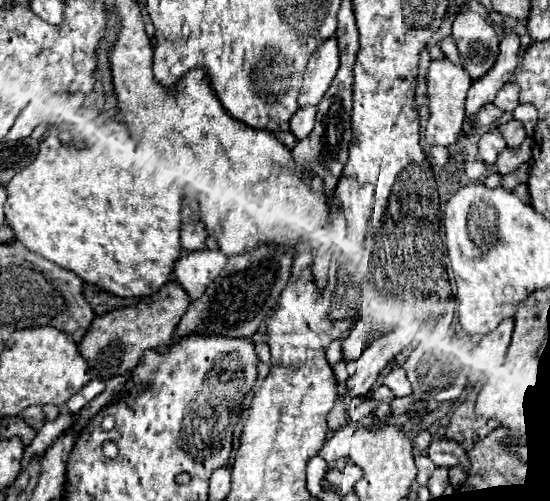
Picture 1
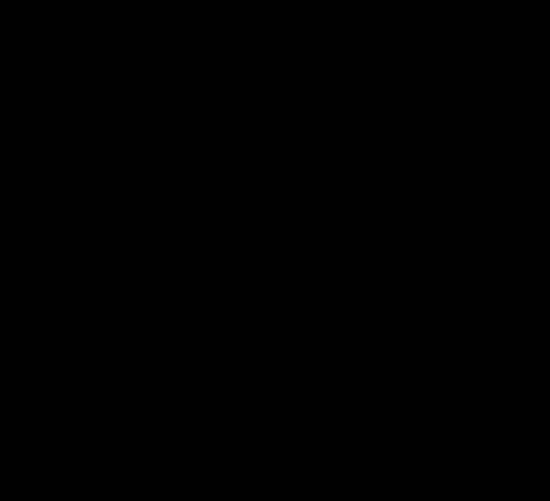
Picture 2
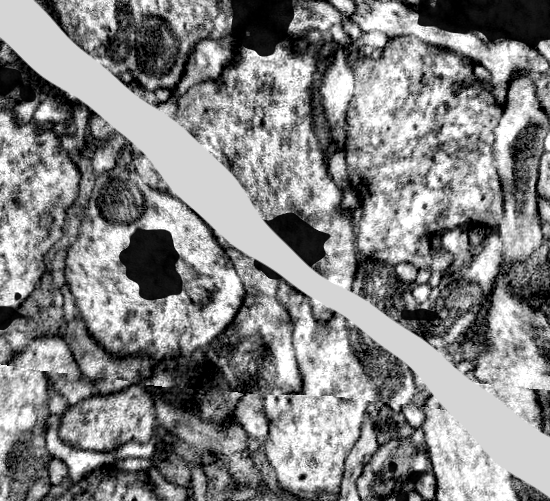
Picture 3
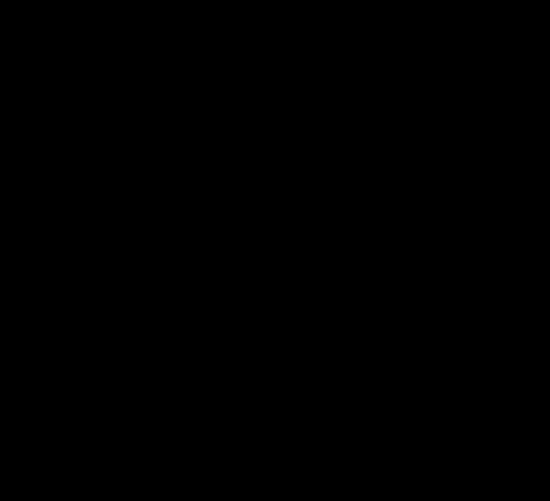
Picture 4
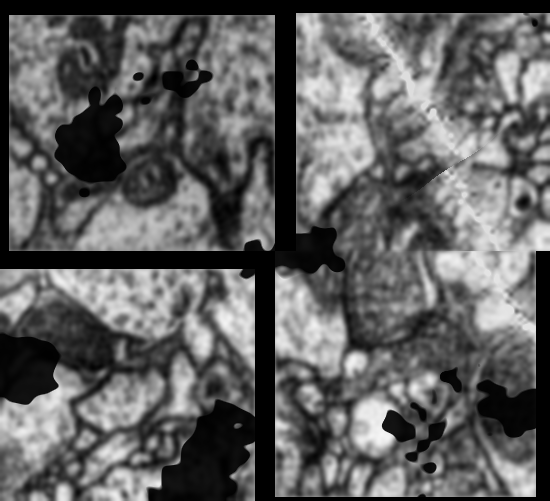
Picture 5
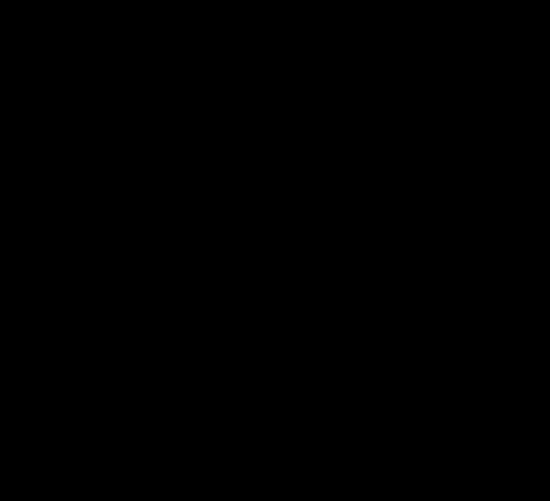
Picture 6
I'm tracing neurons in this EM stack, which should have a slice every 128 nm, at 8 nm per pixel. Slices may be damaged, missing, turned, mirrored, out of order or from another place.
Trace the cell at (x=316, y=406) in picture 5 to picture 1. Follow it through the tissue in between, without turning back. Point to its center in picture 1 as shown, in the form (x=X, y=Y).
(x=333, y=353)

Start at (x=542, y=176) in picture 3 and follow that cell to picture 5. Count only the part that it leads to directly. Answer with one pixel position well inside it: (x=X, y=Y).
(x=523, y=197)

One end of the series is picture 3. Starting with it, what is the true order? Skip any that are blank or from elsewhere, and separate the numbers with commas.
3, 5, 1

